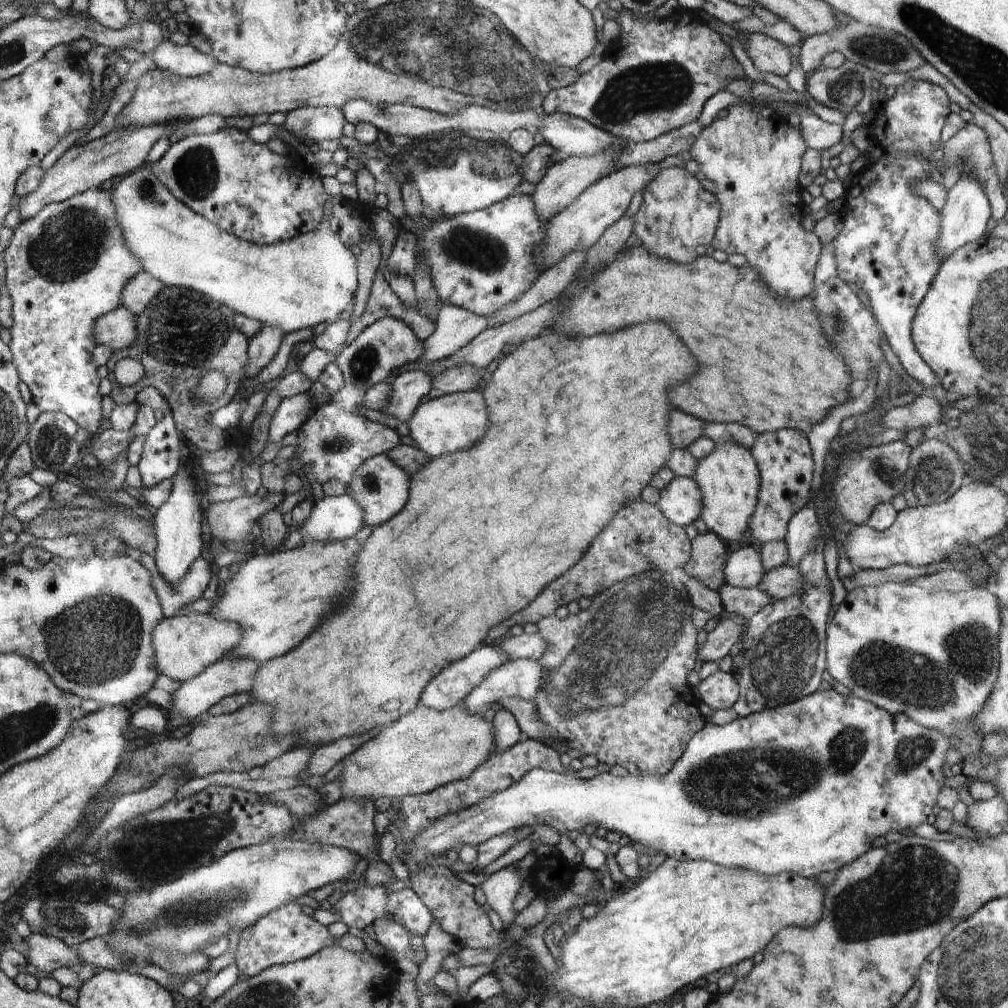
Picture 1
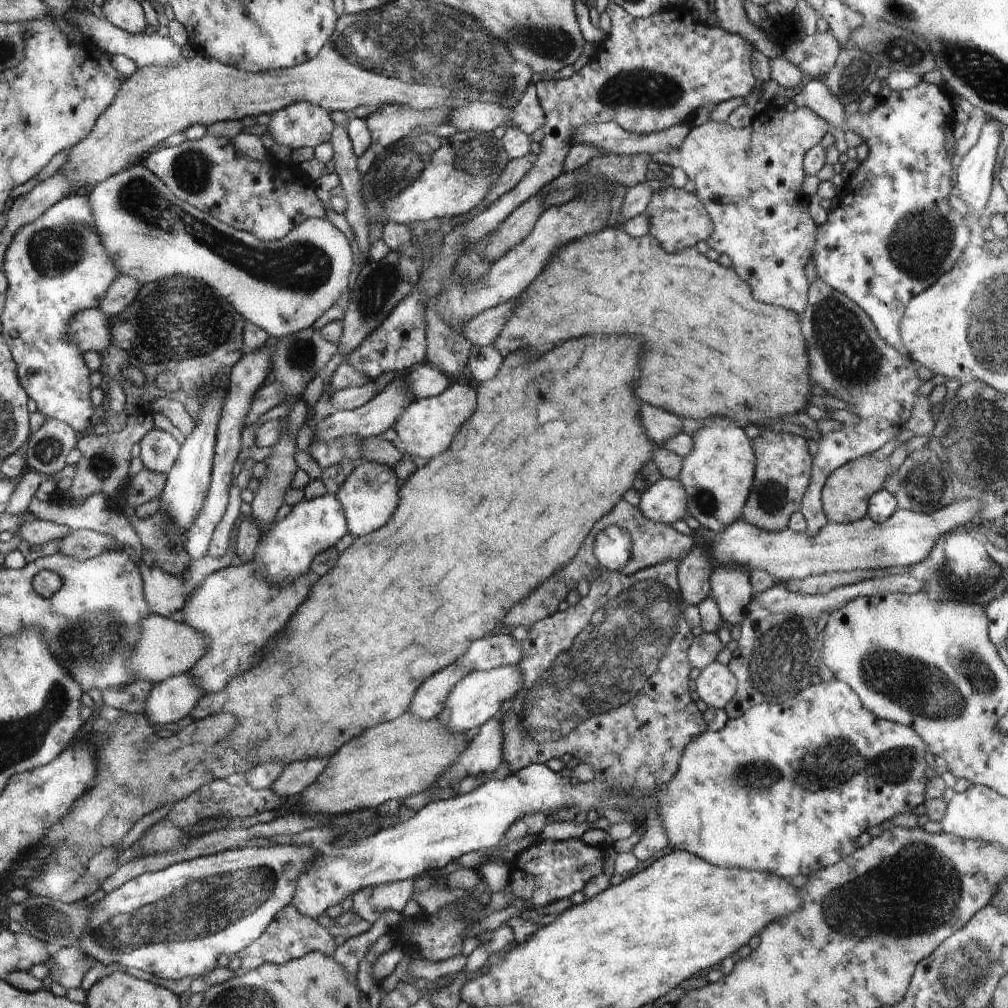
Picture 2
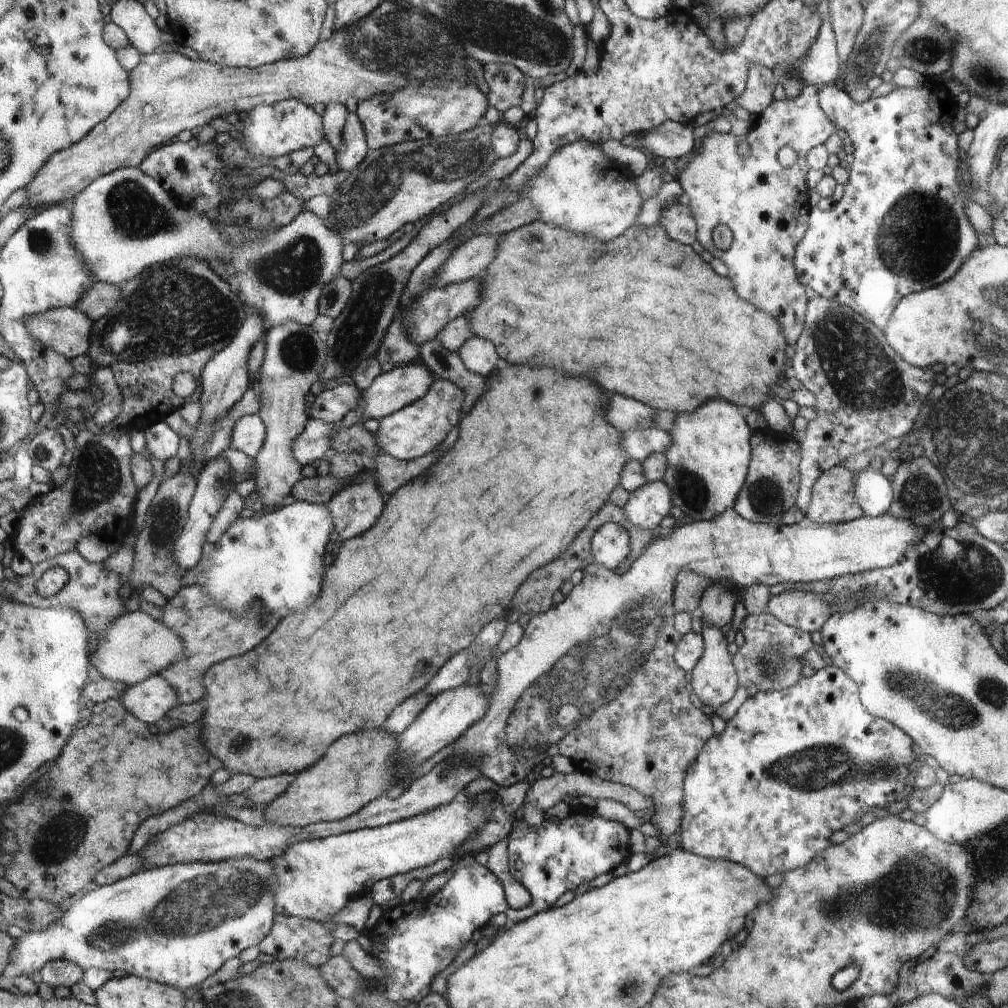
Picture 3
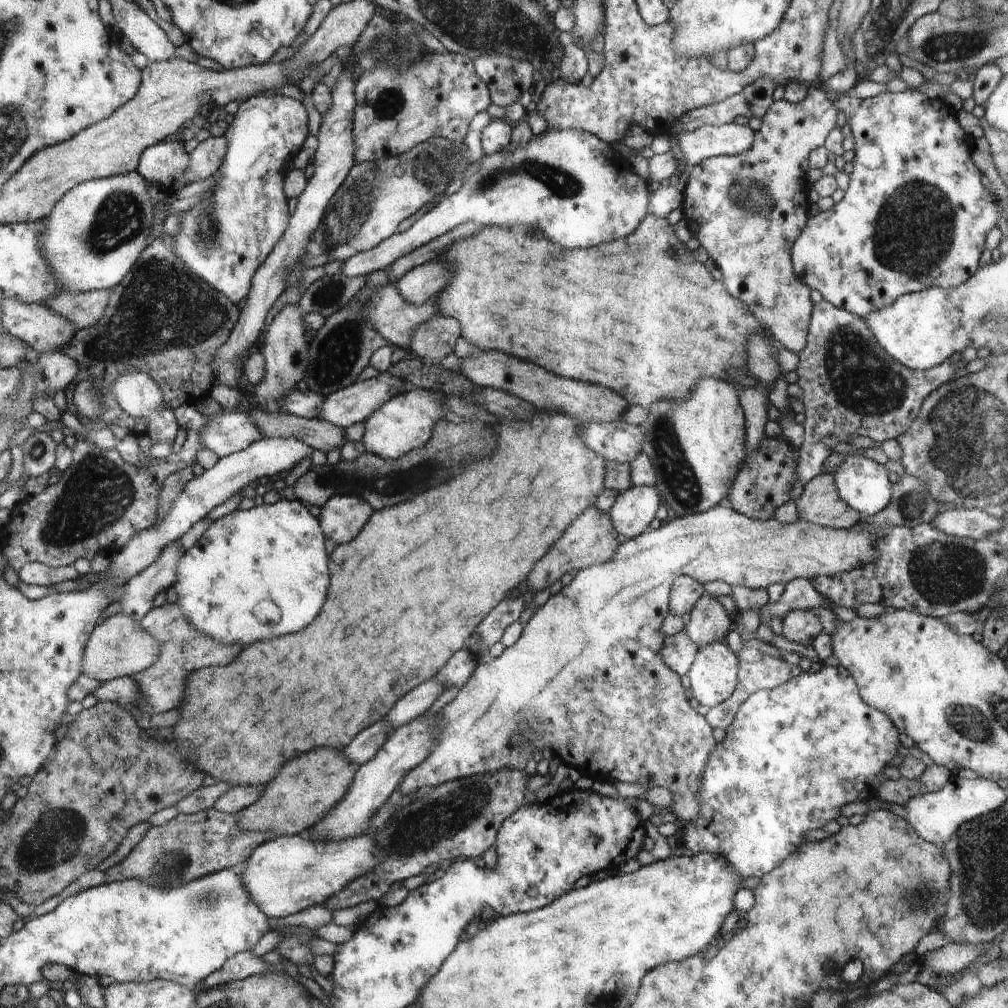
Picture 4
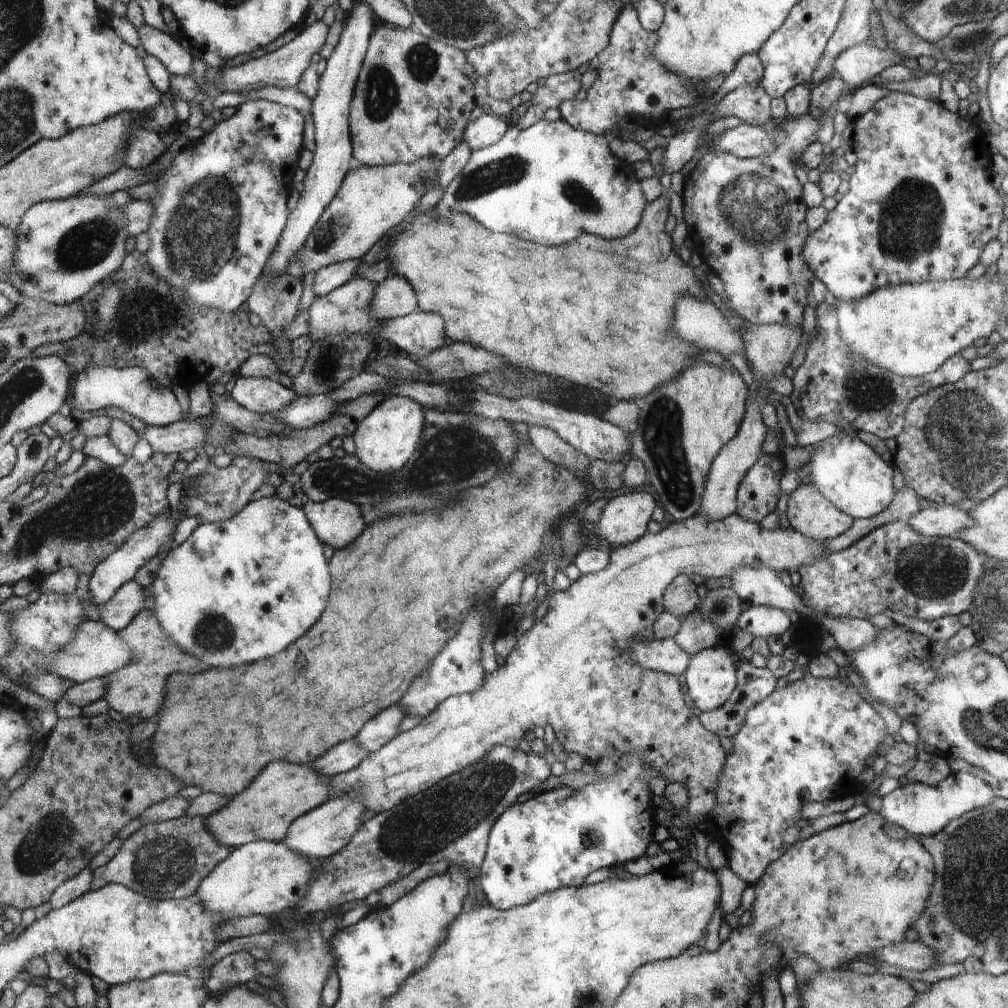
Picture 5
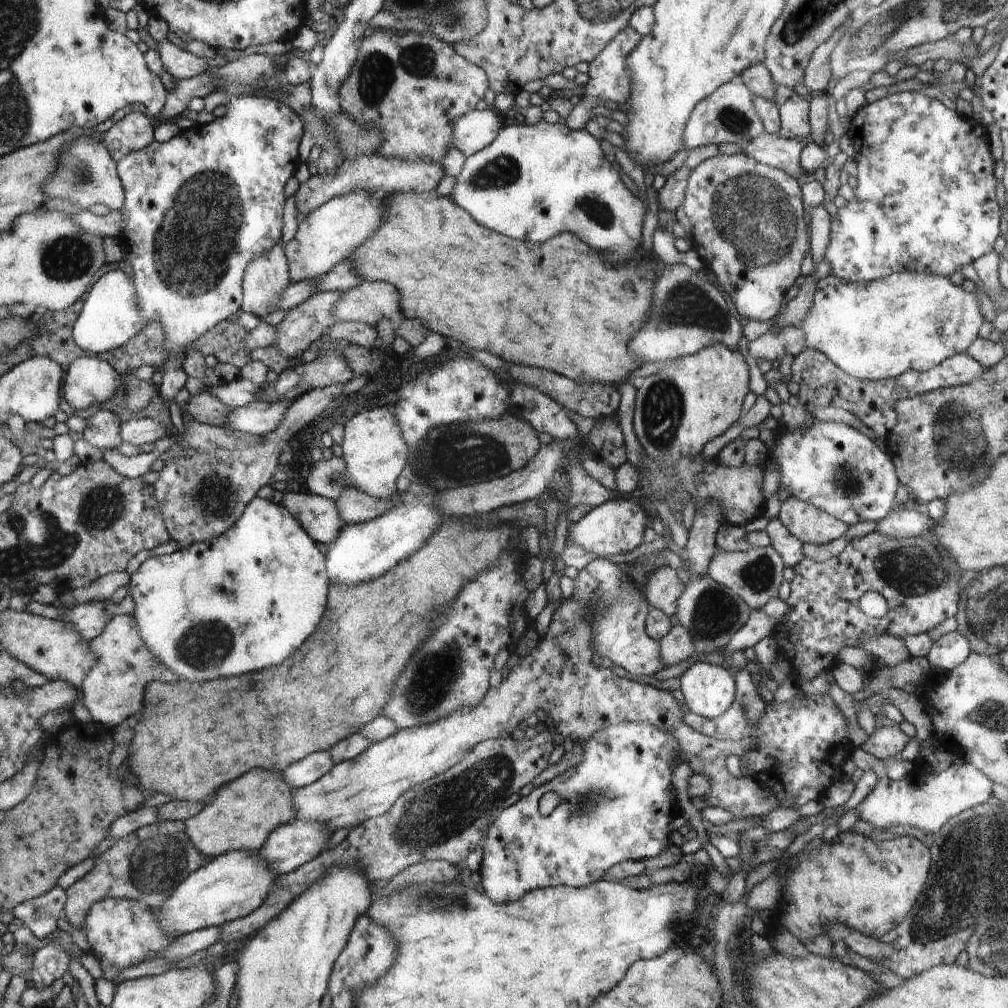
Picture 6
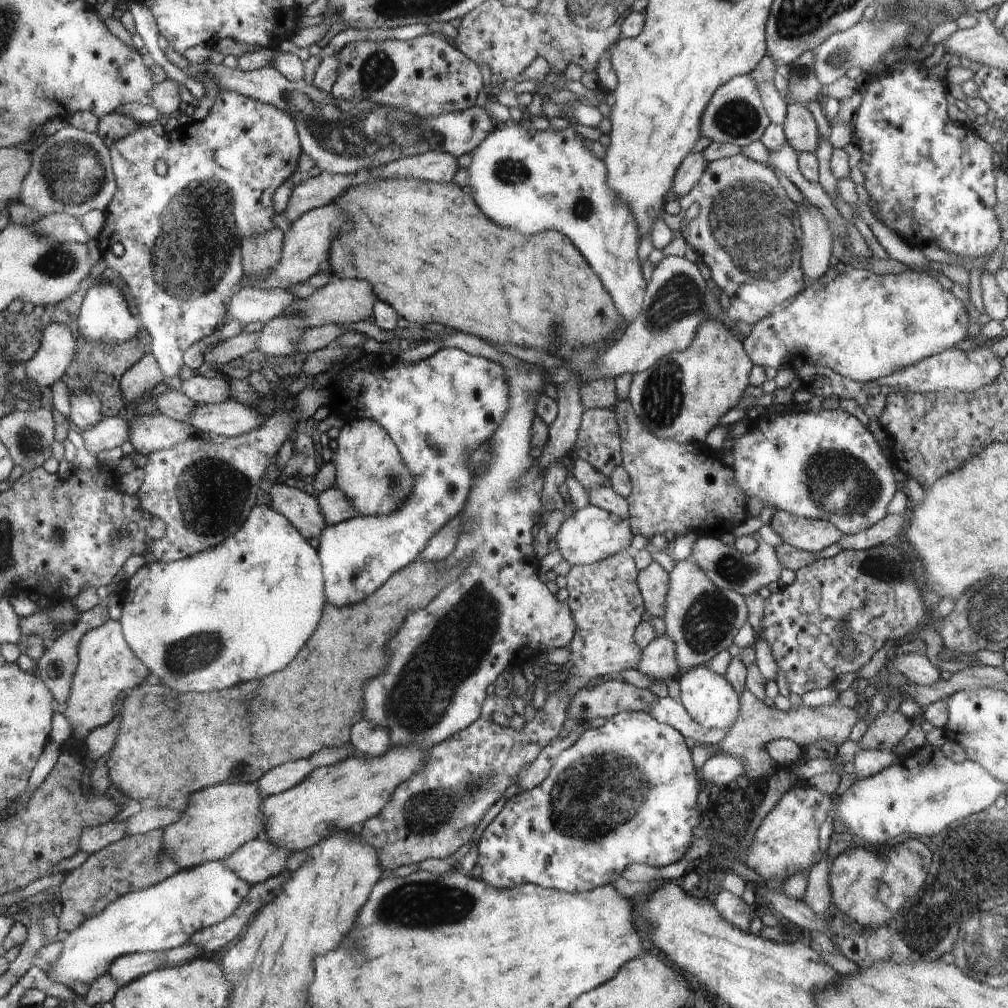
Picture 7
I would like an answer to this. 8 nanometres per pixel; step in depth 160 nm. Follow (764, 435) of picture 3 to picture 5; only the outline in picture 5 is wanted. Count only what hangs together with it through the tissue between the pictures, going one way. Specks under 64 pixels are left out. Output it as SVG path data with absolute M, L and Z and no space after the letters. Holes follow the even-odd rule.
M763 452L738 487L736 513L755 523L768 518L777 510L780 481L786 470L779 453Z

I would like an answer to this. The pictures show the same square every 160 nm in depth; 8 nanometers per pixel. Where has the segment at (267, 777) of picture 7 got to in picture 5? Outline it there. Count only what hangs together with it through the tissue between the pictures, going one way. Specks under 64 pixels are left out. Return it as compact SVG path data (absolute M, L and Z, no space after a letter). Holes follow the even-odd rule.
M354 737L328 750L310 766L324 779L355 769L368 755L369 750Z

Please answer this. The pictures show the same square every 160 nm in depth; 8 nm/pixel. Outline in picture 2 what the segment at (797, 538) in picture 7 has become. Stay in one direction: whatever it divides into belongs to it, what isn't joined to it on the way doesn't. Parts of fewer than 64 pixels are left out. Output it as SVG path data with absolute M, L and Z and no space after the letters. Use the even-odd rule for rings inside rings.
M864 455L841 467L838 467L828 478L823 488L823 508L830 522L853 523L868 516L870 498L884 488L886 476L895 475L896 470L887 459L878 460L870 455Z

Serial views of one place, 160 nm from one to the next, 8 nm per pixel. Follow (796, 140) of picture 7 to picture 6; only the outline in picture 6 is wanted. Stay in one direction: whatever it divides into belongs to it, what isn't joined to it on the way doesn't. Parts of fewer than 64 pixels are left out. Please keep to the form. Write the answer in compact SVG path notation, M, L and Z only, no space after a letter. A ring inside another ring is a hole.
M796 92L779 107L779 119L781 127L777 135L782 138L795 139L811 134L809 101Z

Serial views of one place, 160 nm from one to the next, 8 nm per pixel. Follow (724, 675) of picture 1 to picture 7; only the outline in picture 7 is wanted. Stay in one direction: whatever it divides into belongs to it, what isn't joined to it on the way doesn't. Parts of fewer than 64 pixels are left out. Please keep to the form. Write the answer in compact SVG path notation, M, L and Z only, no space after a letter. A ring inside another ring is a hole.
M707 665L693 668L677 677L682 706L698 724L707 729L729 730L738 714L738 696L725 676L715 673Z

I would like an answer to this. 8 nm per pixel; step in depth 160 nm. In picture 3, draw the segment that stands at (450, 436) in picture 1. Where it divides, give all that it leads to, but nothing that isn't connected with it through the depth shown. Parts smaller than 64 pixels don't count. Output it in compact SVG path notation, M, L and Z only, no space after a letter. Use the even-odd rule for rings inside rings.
M435 378L425 395L412 404L379 419L378 431L374 433L378 452L411 461L434 451L446 435L462 419L464 392L452 381Z

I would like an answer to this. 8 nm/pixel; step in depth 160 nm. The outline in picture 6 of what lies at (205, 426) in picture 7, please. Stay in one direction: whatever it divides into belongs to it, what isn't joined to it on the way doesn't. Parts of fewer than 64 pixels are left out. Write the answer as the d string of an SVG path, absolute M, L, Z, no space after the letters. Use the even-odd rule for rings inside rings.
M258 400L258 402L250 403L246 407L231 408L231 412L227 417L227 424L224 427L266 437L273 433L277 427L283 423L291 404L290 401L276 401L269 403L264 400Z

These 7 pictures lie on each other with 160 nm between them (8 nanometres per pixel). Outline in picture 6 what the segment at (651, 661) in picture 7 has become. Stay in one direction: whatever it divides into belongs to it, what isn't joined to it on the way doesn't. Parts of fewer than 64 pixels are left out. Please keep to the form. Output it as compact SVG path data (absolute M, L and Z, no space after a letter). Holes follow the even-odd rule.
M674 622L670 632L663 636L658 644L665 666L672 666L686 660L695 651L689 630L678 622Z

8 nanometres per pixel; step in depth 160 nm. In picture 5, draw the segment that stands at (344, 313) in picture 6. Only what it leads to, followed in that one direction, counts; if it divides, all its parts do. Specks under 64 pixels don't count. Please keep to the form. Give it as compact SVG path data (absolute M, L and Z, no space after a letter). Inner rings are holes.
M392 274L377 283L371 313L377 319L388 320L411 315L419 310L412 285L399 274Z

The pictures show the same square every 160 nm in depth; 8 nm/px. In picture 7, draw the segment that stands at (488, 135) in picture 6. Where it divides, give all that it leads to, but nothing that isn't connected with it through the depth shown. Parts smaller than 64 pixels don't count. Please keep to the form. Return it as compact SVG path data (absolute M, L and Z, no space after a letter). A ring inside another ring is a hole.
M205 61L203 64L203 73L199 76L203 84L215 82L219 90L234 91L242 96L274 105L293 117L306 154L323 171L331 173L352 174L362 169L393 163L402 157L435 150L447 152L459 159L462 155L472 154L494 130L494 122L482 107L478 106L425 119L368 99L358 103L337 101L313 84L310 85L307 78L290 81L271 65L253 71L243 71L240 67L231 69L223 63Z

